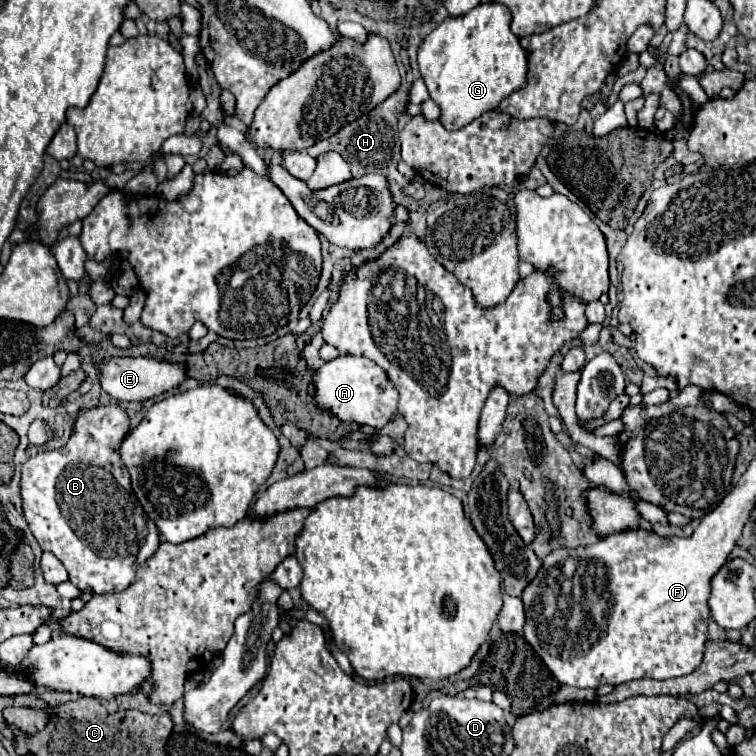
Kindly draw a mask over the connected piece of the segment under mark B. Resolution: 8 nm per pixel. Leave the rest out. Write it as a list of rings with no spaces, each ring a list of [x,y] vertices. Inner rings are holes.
[[[91,407],[91,409],[81,409],[77,415],[75,415],[75,423],[73,423],[73,433],[67,441],[67,445],[63,449],[53,449],[53,451],[39,451],[37,455],[29,457],[23,467],[21,467],[21,499],[23,499],[23,515],[25,515],[25,521],[29,523],[29,529],[31,533],[35,535],[37,543],[41,545],[43,551],[49,551],[53,553],[67,569],[69,573],[69,579],[71,583],[75,583],[81,591],[85,593],[91,593],[91,595],[101,595],[101,593],[113,593],[113,591],[123,591],[127,589],[129,585],[135,583],[135,575],[137,575],[137,569],[157,551],[161,539],[159,539],[159,531],[155,529],[155,523],[145,515],[143,507],[139,505],[133,489],[131,489],[131,479],[129,479],[129,471],[125,467],[125,463],[121,461],[119,457],[119,445],[121,441],[125,439],[129,431],[129,415],[123,407]]]

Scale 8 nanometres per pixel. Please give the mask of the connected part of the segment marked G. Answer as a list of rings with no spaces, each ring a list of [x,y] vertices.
[[[483,3],[471,9],[469,13],[461,17],[445,19],[439,27],[435,27],[419,45],[417,49],[417,61],[421,77],[429,89],[431,99],[441,109],[441,125],[449,131],[461,129],[469,125],[473,119],[481,117],[487,111],[493,111],[501,99],[505,99],[509,93],[521,89],[525,85],[527,75],[527,55],[525,49],[519,45],[519,39],[509,29],[511,13],[501,3]]]

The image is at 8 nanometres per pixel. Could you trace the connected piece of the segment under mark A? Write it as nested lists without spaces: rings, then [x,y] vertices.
[[[339,355],[337,359],[323,363],[313,373],[313,385],[315,385],[313,399],[317,409],[329,411],[331,415],[347,423],[381,429],[393,419],[393,413],[397,409],[397,389],[389,381],[387,373],[367,357]]]

